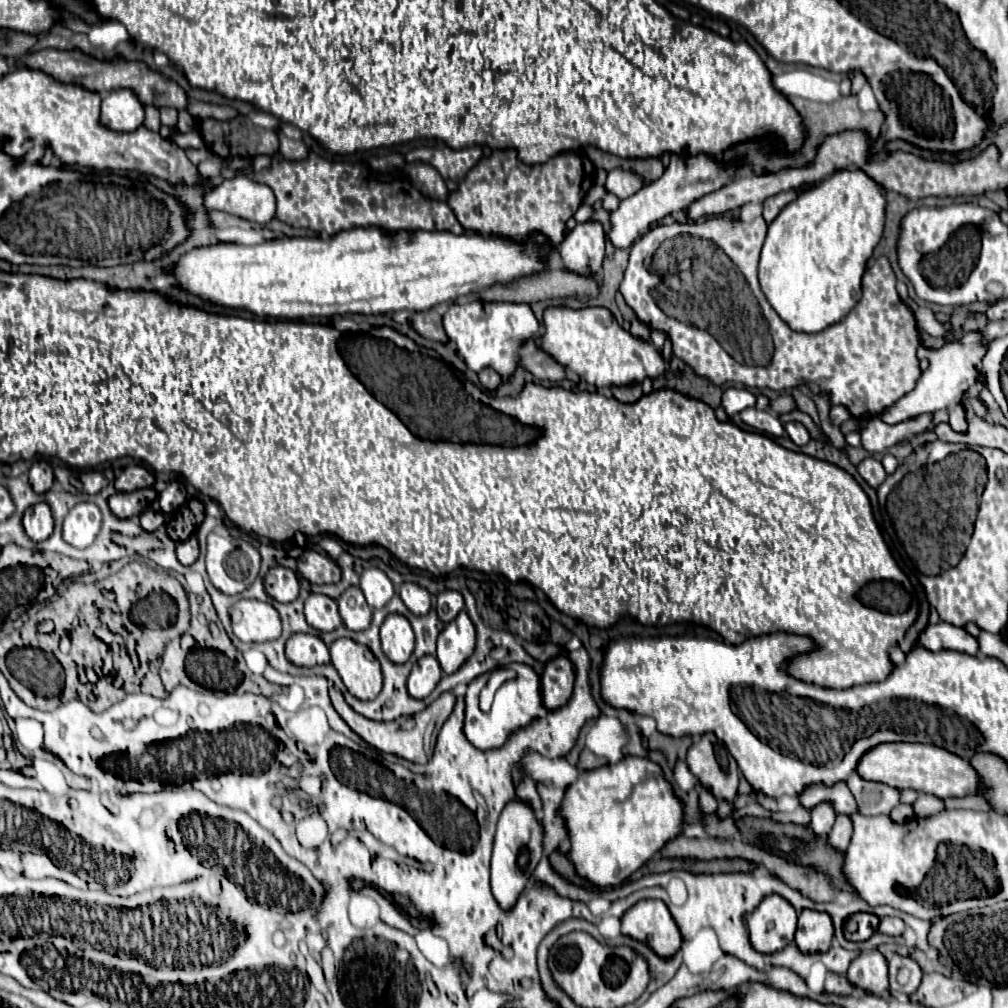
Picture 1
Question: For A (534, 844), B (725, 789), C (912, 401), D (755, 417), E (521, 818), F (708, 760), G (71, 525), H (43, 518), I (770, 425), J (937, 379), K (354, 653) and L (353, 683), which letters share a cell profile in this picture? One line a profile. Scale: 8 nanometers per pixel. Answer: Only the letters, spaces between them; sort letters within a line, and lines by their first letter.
A E
B F
C J
D I
G
H
K L

